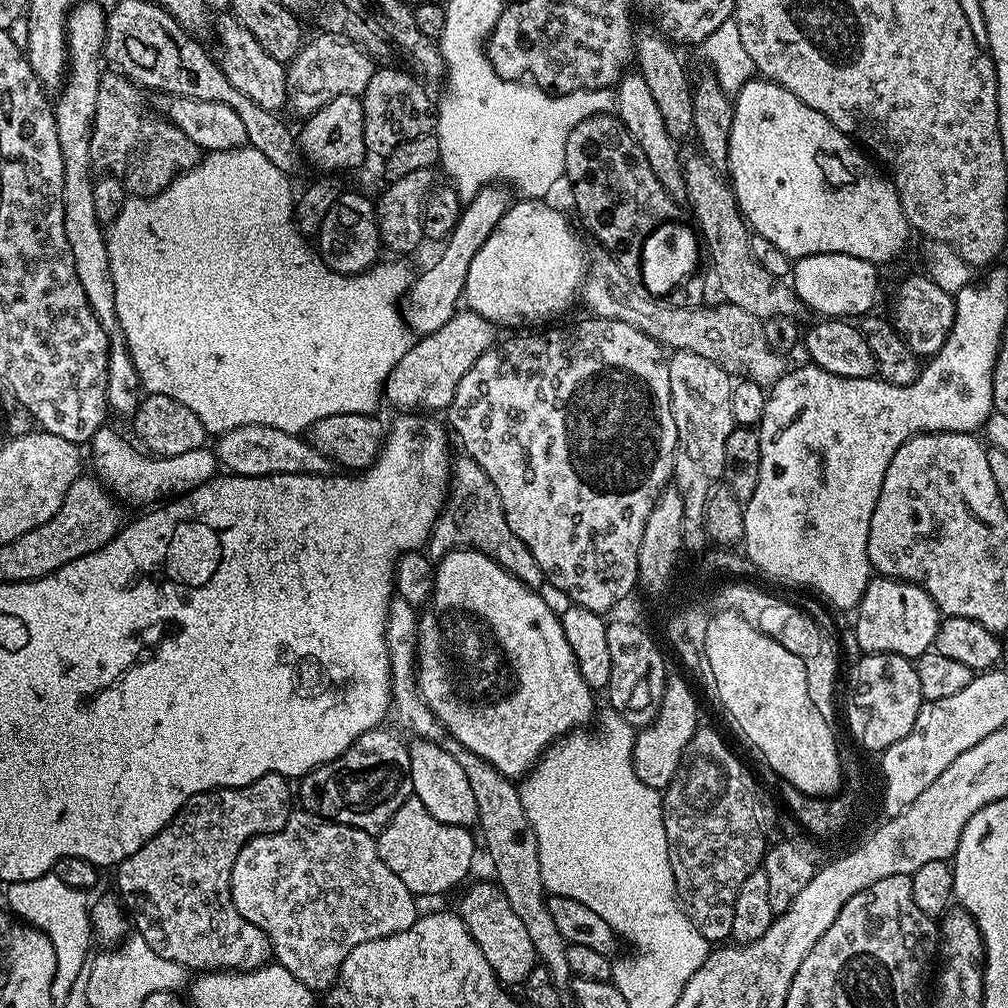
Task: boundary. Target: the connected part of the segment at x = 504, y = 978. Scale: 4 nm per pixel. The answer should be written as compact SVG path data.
M491 879L488 880L480 880L477 884L469 883L463 889L465 892L460 900L458 915L468 928L468 933L474 938L474 942L478 942L482 954L486 954L486 962L490 962L500 983L505 986L520 986L530 974L530 970L538 967L534 942L530 942L526 926L522 926L518 914L514 914L514 909L510 907L510 901L506 899L500 885Z

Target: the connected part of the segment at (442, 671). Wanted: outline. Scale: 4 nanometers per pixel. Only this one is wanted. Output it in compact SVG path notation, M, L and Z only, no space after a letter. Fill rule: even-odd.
M457 548L445 555L444 559L435 565L432 577L432 594L430 606L425 607L419 613L416 625L416 658L414 661L414 684L418 689L418 695L426 705L427 711L444 723L446 731L452 735L451 739L457 744L466 746L478 758L490 762L490 766L497 768L503 776L509 778L523 778L531 772L534 765L540 761L544 751L556 743L561 736L570 732L583 729L584 724L591 725L594 713L597 711L594 690L582 678L582 672L578 670L578 662L574 658L574 650L570 650L570 642L566 642L566 634L562 630L562 622L557 609L552 609L546 601L540 597L541 593L534 588L527 588L518 578L514 578L501 564L494 562L486 554L476 552L473 548Z

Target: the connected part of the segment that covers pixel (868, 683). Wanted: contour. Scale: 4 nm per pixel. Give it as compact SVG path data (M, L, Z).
M869 652L852 668L852 704L864 717L860 720L860 744L865 752L883 754L894 742L902 742L918 718L925 698L918 686L915 663L907 656Z

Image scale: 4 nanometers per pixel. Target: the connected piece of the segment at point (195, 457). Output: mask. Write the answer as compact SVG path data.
M105 426L98 429L90 441L93 468L91 471L96 479L125 505L128 503L156 506L198 490L198 486L210 482L217 475L218 461L211 447L189 450L186 454L153 456L129 440L119 436L111 426Z

